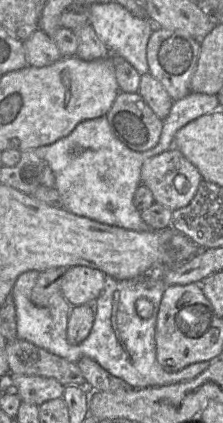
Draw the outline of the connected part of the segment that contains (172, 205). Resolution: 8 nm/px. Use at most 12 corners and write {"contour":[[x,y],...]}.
{"contour":[[173,147],[149,158],[141,184],[172,211],[191,202],[198,169]]}

